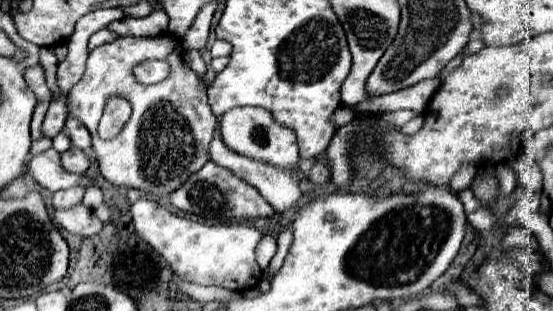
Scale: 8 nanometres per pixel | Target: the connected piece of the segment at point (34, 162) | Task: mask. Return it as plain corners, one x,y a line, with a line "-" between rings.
49,148
49,150
41,152
41,154
35,154
29,160
29,174
39,182
39,186
47,188
49,192
57,192
57,190
75,186
81,180
87,180
87,186
93,184
85,176
65,172
63,166
61,166
61,162
59,162
59,152
53,150
53,148

